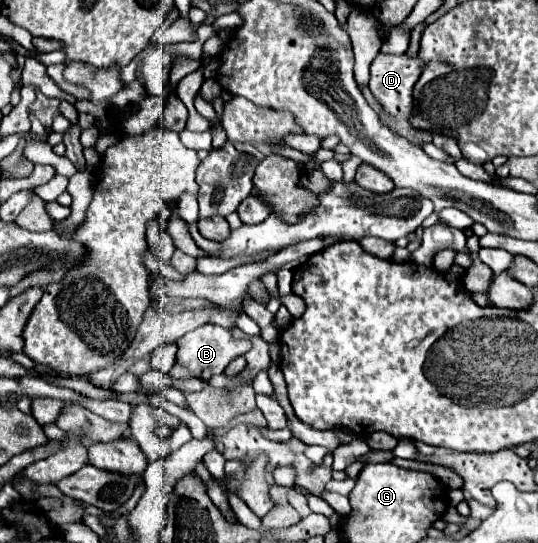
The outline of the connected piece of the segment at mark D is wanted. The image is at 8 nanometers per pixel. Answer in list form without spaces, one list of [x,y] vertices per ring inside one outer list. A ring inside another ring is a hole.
[[[378,55],[374,61],[372,61],[372,67],[370,67],[370,91],[372,95],[380,101],[380,105],[384,107],[386,111],[386,117],[380,117],[384,125],[388,125],[390,129],[394,129],[396,133],[400,133],[402,137],[406,137],[408,141],[412,143],[420,143],[420,141],[430,141],[430,133],[424,133],[424,131],[416,131],[410,123],[408,123],[408,117],[410,117],[410,107],[412,107],[412,87],[416,83],[416,79],[420,77],[420,67],[422,67],[422,61],[418,57],[410,59],[406,55]]]

